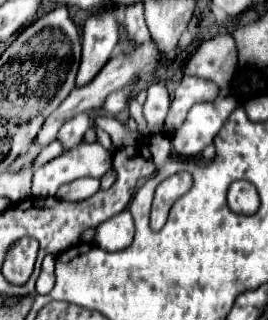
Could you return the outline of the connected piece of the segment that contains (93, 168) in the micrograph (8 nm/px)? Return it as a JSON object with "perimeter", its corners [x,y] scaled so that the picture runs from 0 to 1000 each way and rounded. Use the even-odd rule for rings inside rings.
{"perimeter":[[[299,447],[142,522],[119,553],[119,616],[201,616],[216,584],[291,553],[381,553],[418,528],[418,484],[366,447]]]}

